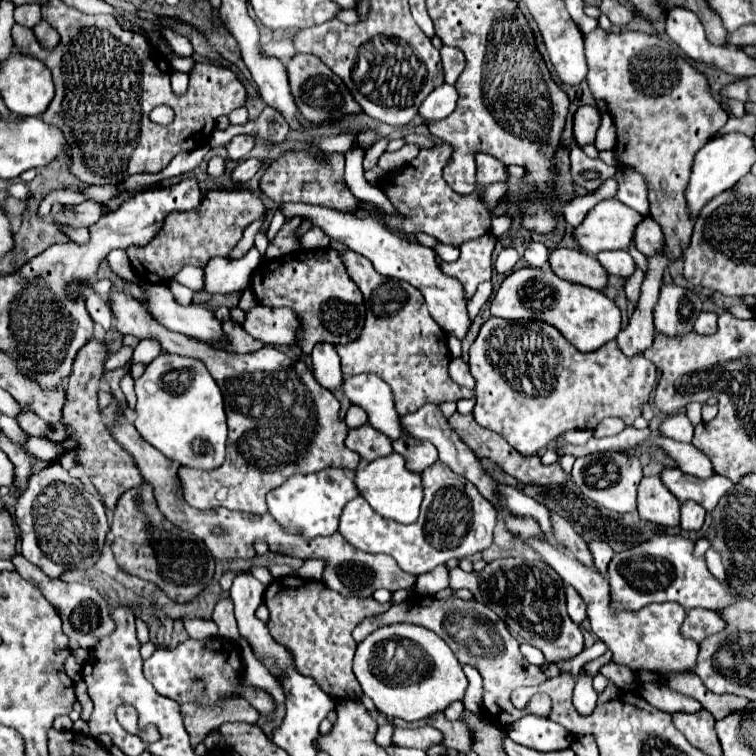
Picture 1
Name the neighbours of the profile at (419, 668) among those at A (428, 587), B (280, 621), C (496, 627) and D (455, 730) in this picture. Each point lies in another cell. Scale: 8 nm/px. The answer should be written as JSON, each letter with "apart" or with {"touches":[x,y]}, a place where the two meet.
{"A":"apart","B":{"touches":[354,672]},"C":{"touches":[424,627]},"D":{"touches":[431,715]}}

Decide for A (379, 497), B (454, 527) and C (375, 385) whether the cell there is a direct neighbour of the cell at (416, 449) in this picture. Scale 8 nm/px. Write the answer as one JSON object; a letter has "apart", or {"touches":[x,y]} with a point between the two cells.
{"A":{"touches":[405,463]},"B":{"touches":[428,466]},"C":{"touches":[399,437]}}

